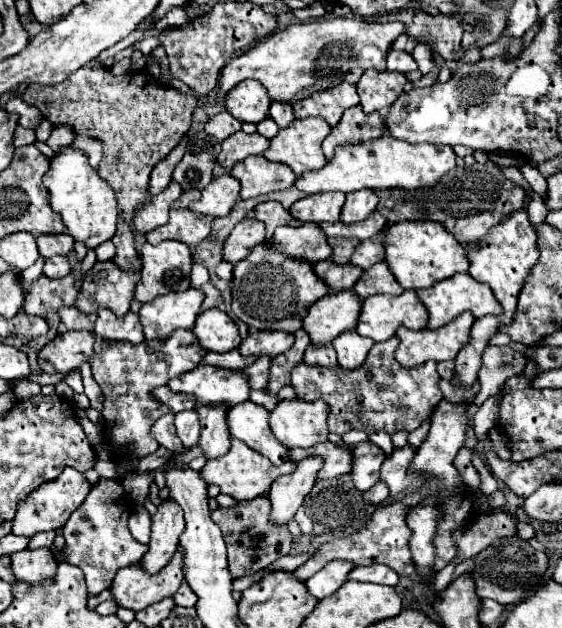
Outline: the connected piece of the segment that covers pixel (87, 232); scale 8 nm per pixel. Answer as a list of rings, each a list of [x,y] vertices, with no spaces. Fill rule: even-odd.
[[[70,145],[60,147],[50,159],[50,169],[44,175],[44,185],[50,191],[52,209],[62,217],[66,233],[82,241],[88,249],[96,249],[100,243],[112,239],[116,231],[116,199],[110,183],[106,183],[94,167],[88,163],[88,155]]]

